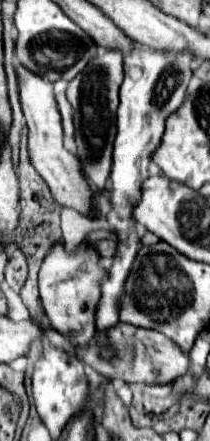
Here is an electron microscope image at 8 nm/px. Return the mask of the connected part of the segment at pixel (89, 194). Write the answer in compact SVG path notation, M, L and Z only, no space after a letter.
M18 67L18 75L22 79L20 103L22 103L22 111L28 125L28 155L34 169L46 181L58 205L72 207L78 213L94 219L96 197L104 195L106 191L94 191L94 187L86 183L86 175L82 175L82 167L78 167L78 157L66 151L62 145L62 123L60 123L60 111L52 93L52 83L48 79L40 79L38 75L26 71L24 67Z

